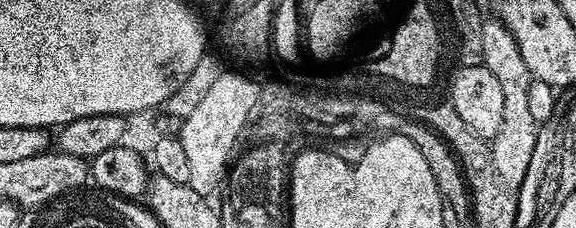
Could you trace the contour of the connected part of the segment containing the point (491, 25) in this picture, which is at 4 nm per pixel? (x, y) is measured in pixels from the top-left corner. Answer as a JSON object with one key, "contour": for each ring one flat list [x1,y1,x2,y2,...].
{"contour":[[486,18,482,25,482,61,503,89,503,123,498,135,491,140,493,164,502,183,520,185,523,177,527,177,527,165,531,165,531,153,535,150,535,141,539,138,539,124,530,112,531,81,534,78,527,69,527,61,512,31,500,18,492,18]]}

